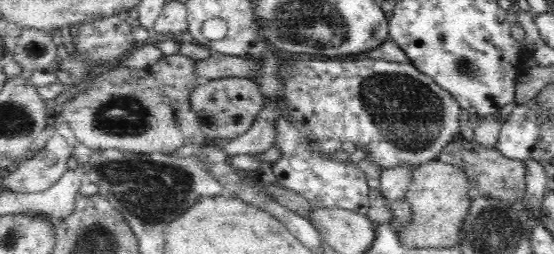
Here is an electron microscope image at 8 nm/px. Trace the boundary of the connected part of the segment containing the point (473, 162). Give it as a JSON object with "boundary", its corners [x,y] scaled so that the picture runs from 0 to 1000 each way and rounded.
{"boundary":[[[827,531],[801,575],[789,630],[836,669],[845,697],[852,752],[866,772],[913,791],[921,803],[946,787],[951,752],[949,650],[946,634],[910,614],[894,579],[870,575],[863,555],[841,555]]]}

